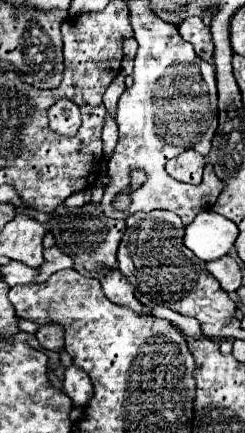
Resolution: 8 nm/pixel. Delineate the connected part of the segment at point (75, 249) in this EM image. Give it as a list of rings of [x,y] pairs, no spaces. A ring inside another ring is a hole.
[[[85,203],[83,207],[69,209],[65,205],[59,205],[51,213],[51,221],[47,223],[47,229],[55,237],[55,245],[63,249],[65,255],[73,259],[73,269],[85,277],[103,277],[103,273],[117,267],[117,247],[125,231],[123,219],[111,219],[103,213],[99,203]]]

